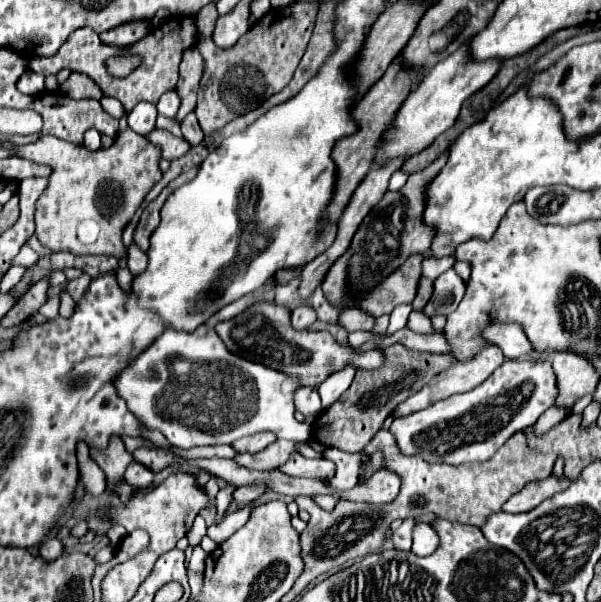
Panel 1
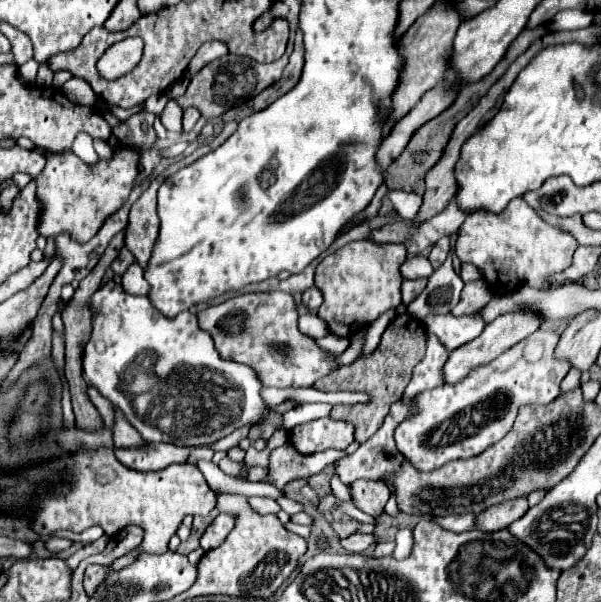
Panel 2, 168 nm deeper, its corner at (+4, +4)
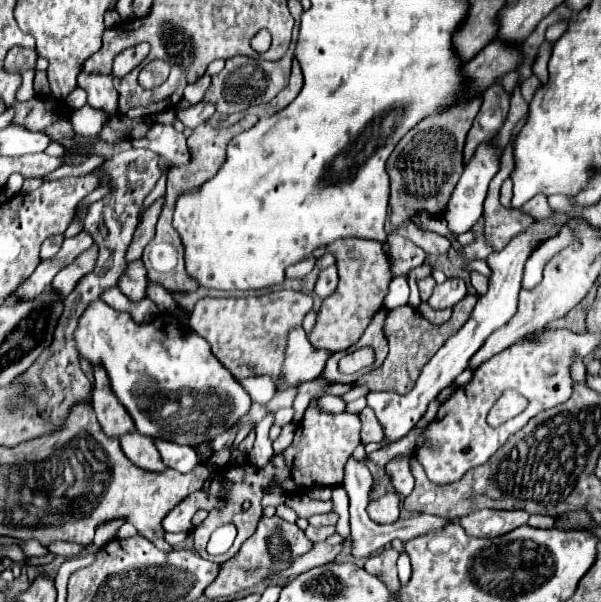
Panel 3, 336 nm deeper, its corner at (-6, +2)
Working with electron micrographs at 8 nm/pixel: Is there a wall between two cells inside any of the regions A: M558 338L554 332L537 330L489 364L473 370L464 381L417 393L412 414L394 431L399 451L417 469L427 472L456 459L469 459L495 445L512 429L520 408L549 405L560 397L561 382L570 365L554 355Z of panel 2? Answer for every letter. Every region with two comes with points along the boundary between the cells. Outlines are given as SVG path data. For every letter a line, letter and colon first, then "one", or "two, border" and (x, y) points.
A: one

